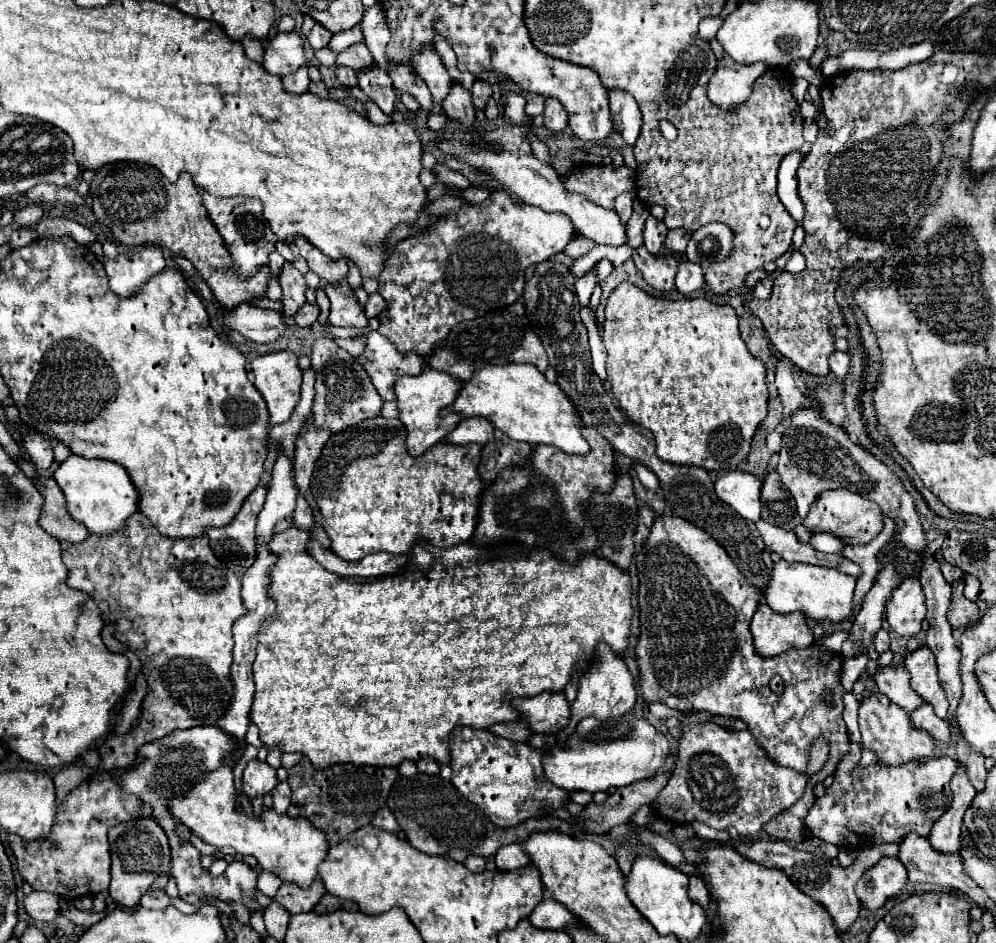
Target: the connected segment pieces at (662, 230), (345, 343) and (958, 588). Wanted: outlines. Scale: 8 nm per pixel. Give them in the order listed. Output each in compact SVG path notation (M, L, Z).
M652 215L646 219L644 231L642 231L642 239L644 239L644 247L648 249L650 255L658 255L660 253L666 233L668 233L668 229L664 227L664 221L654 219Z
M354 337L354 339L334 339L338 347L346 349L350 355L358 357L358 353L364 349L364 337Z
M956 579L952 583L952 605L948 609L948 623L952 625L952 629L960 629L960 627L968 627L972 623L976 623L980 619L980 609L976 603L968 601L964 597L964 579Z

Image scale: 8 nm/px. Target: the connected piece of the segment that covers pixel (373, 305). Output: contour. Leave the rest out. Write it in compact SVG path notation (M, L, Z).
M372 293L372 295L368 297L368 301L366 301L364 311L366 311L366 317L368 317L368 319L370 319L370 317L378 317L380 311L384 311L384 299L382 299L382 295L380 295L380 293Z

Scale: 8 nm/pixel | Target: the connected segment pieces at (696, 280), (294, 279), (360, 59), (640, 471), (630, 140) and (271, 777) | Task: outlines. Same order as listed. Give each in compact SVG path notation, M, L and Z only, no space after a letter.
M682 261L676 273L676 289L684 295L700 289L704 285L704 271L698 263Z
M286 263L280 275L280 285L282 285L282 315L292 317L300 305L306 303L304 291L306 291L306 281L302 273L292 265Z
M354 43L346 51L338 53L338 57L336 57L336 65L346 65L356 71L358 71L358 67L370 67L372 63L374 63L374 59L364 43Z
M632 463L632 469L636 471L640 483L642 483L646 489L658 491L658 487L660 487L660 485L658 485L658 479L656 479L656 475L654 475L648 467L644 467L644 465L640 465L640 463Z
M610 91L610 110L616 131L626 133L626 143L634 145L642 127L642 115L636 99L624 91Z
M252 759L252 761L248 763L248 767L244 769L242 793L244 793L248 799L262 797L262 795L270 793L276 785L278 785L276 771L274 771L268 763L262 763L262 761L258 761L258 759Z

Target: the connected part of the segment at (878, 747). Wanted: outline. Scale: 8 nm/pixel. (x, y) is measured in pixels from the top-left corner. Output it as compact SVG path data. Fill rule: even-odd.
M870 695L860 703L860 731L862 731L862 747L872 749L876 753L876 761L886 765L902 765L912 759L934 757L934 739L926 731L918 731L910 715L896 707L886 695Z

